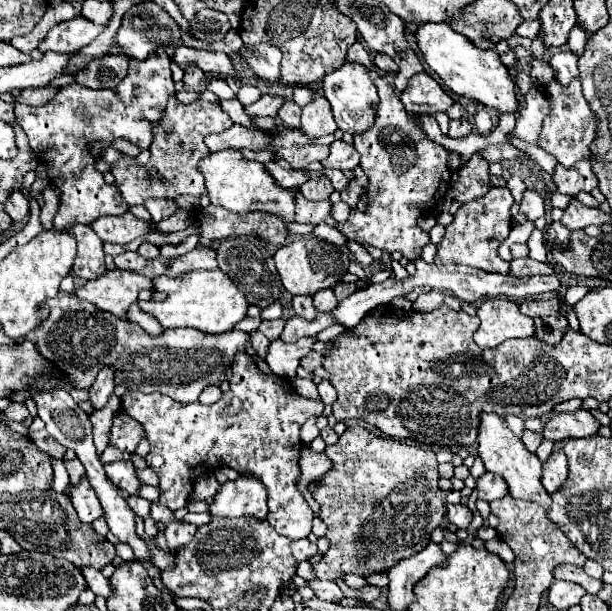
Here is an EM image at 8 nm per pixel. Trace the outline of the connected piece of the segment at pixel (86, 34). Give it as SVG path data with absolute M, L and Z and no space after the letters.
M75 16L73 20L53 26L45 40L39 44L39 52L45 54L47 50L51 50L57 54L75 54L79 46L93 42L103 28L105 26L97 26L83 16Z

